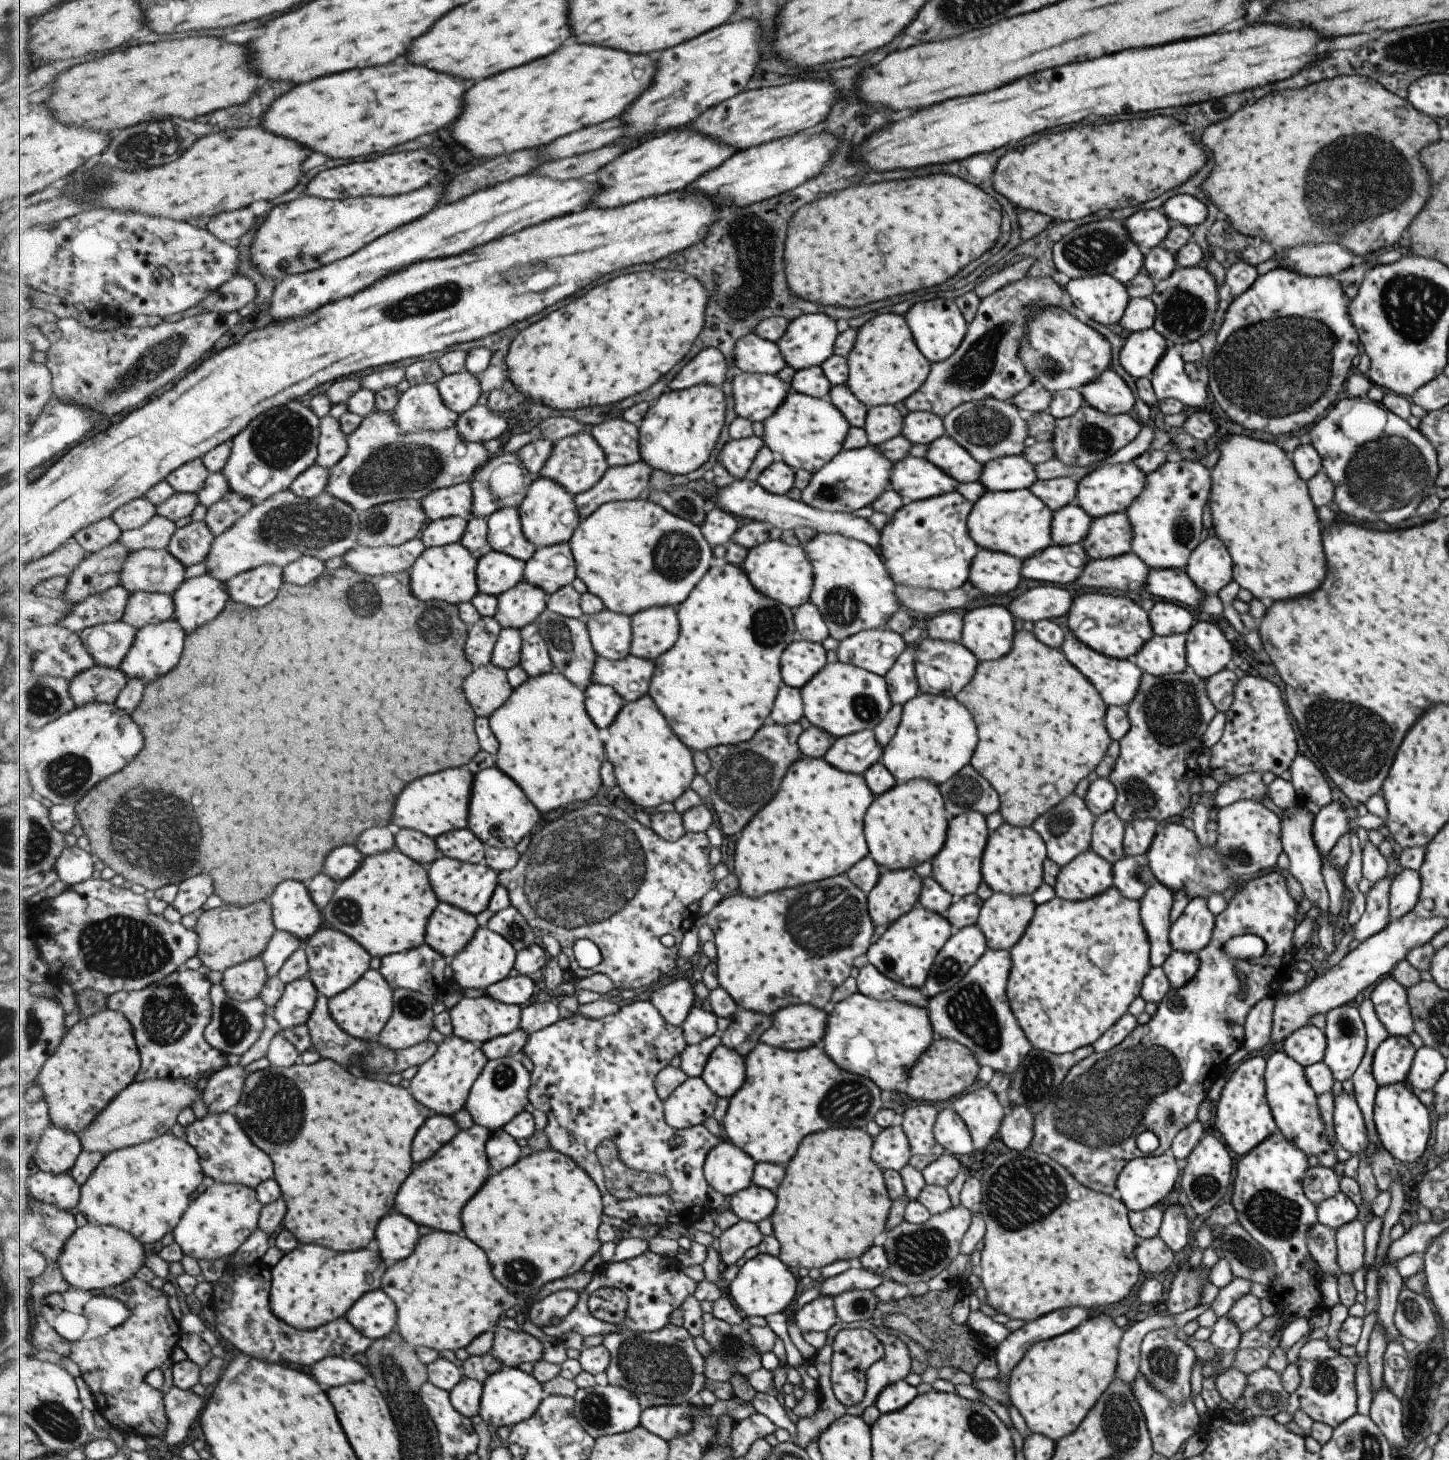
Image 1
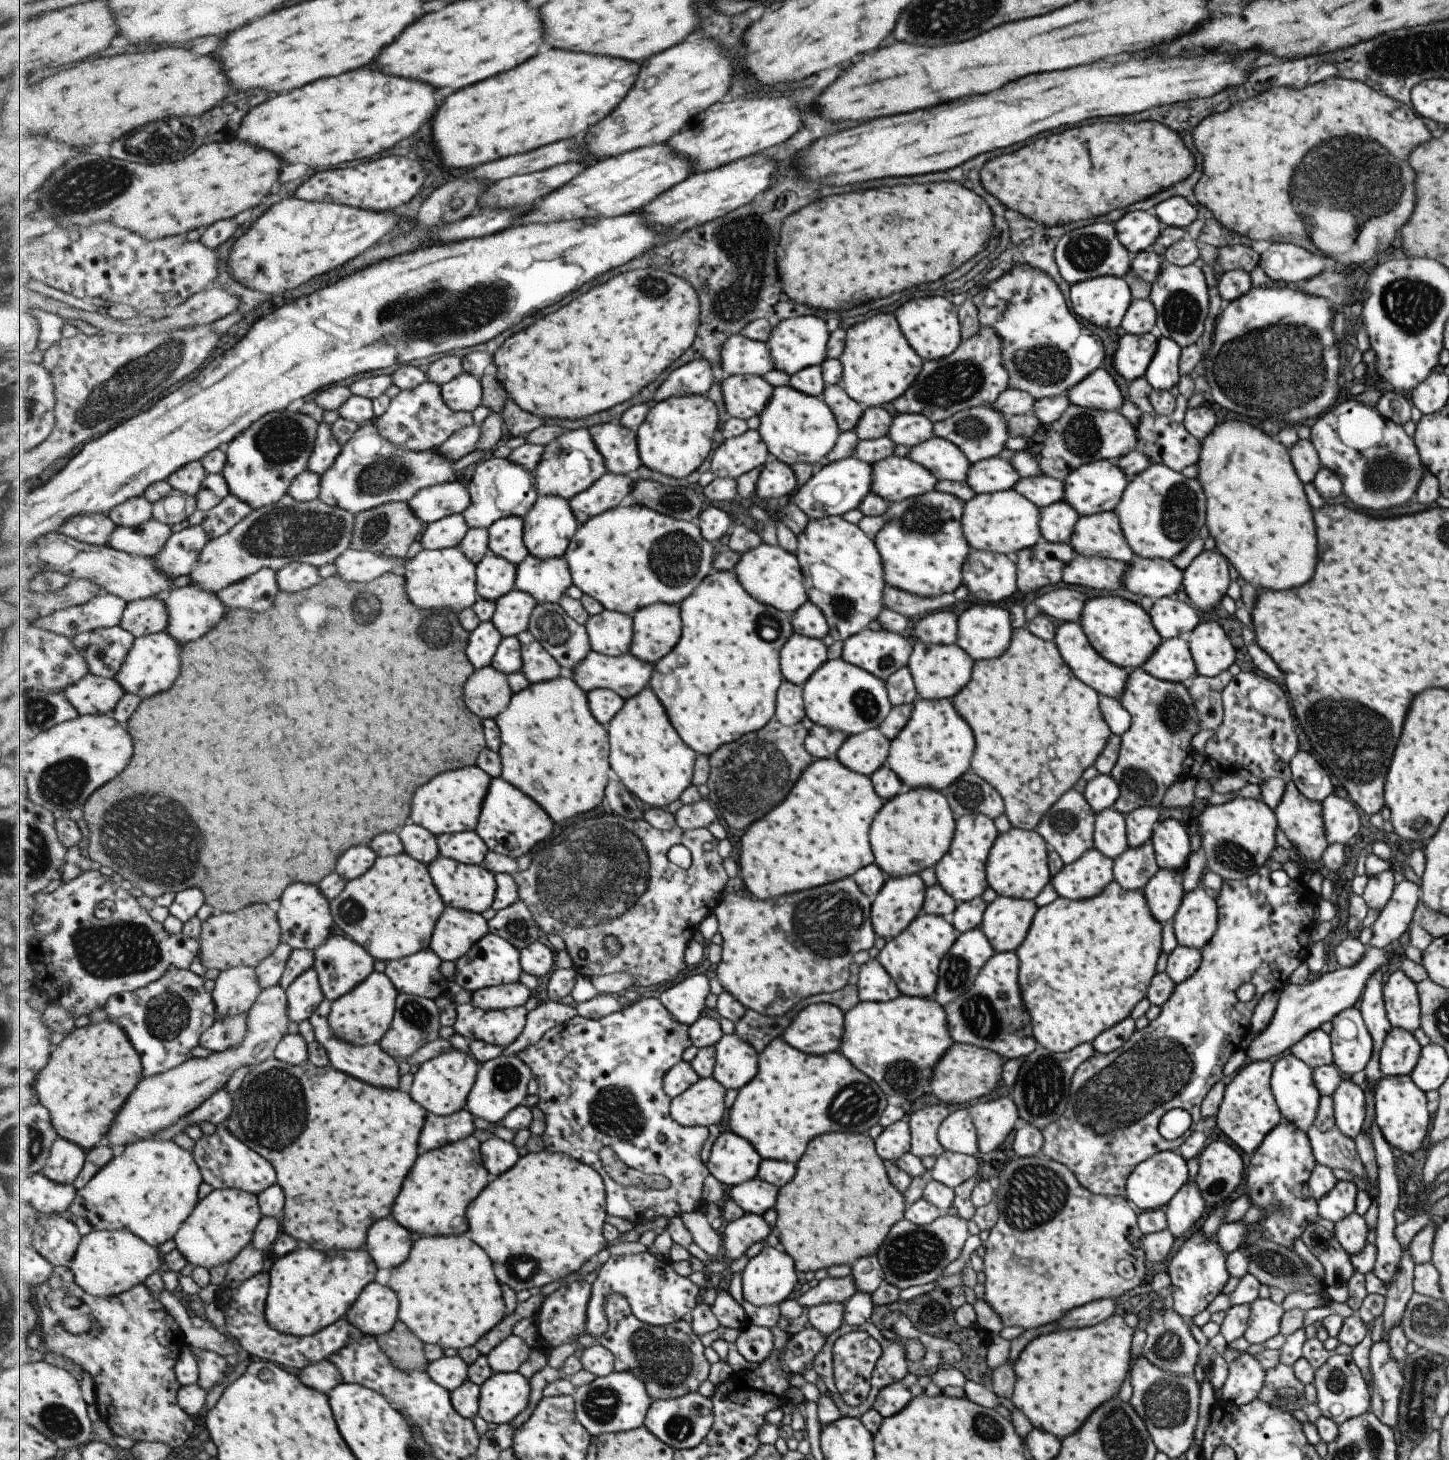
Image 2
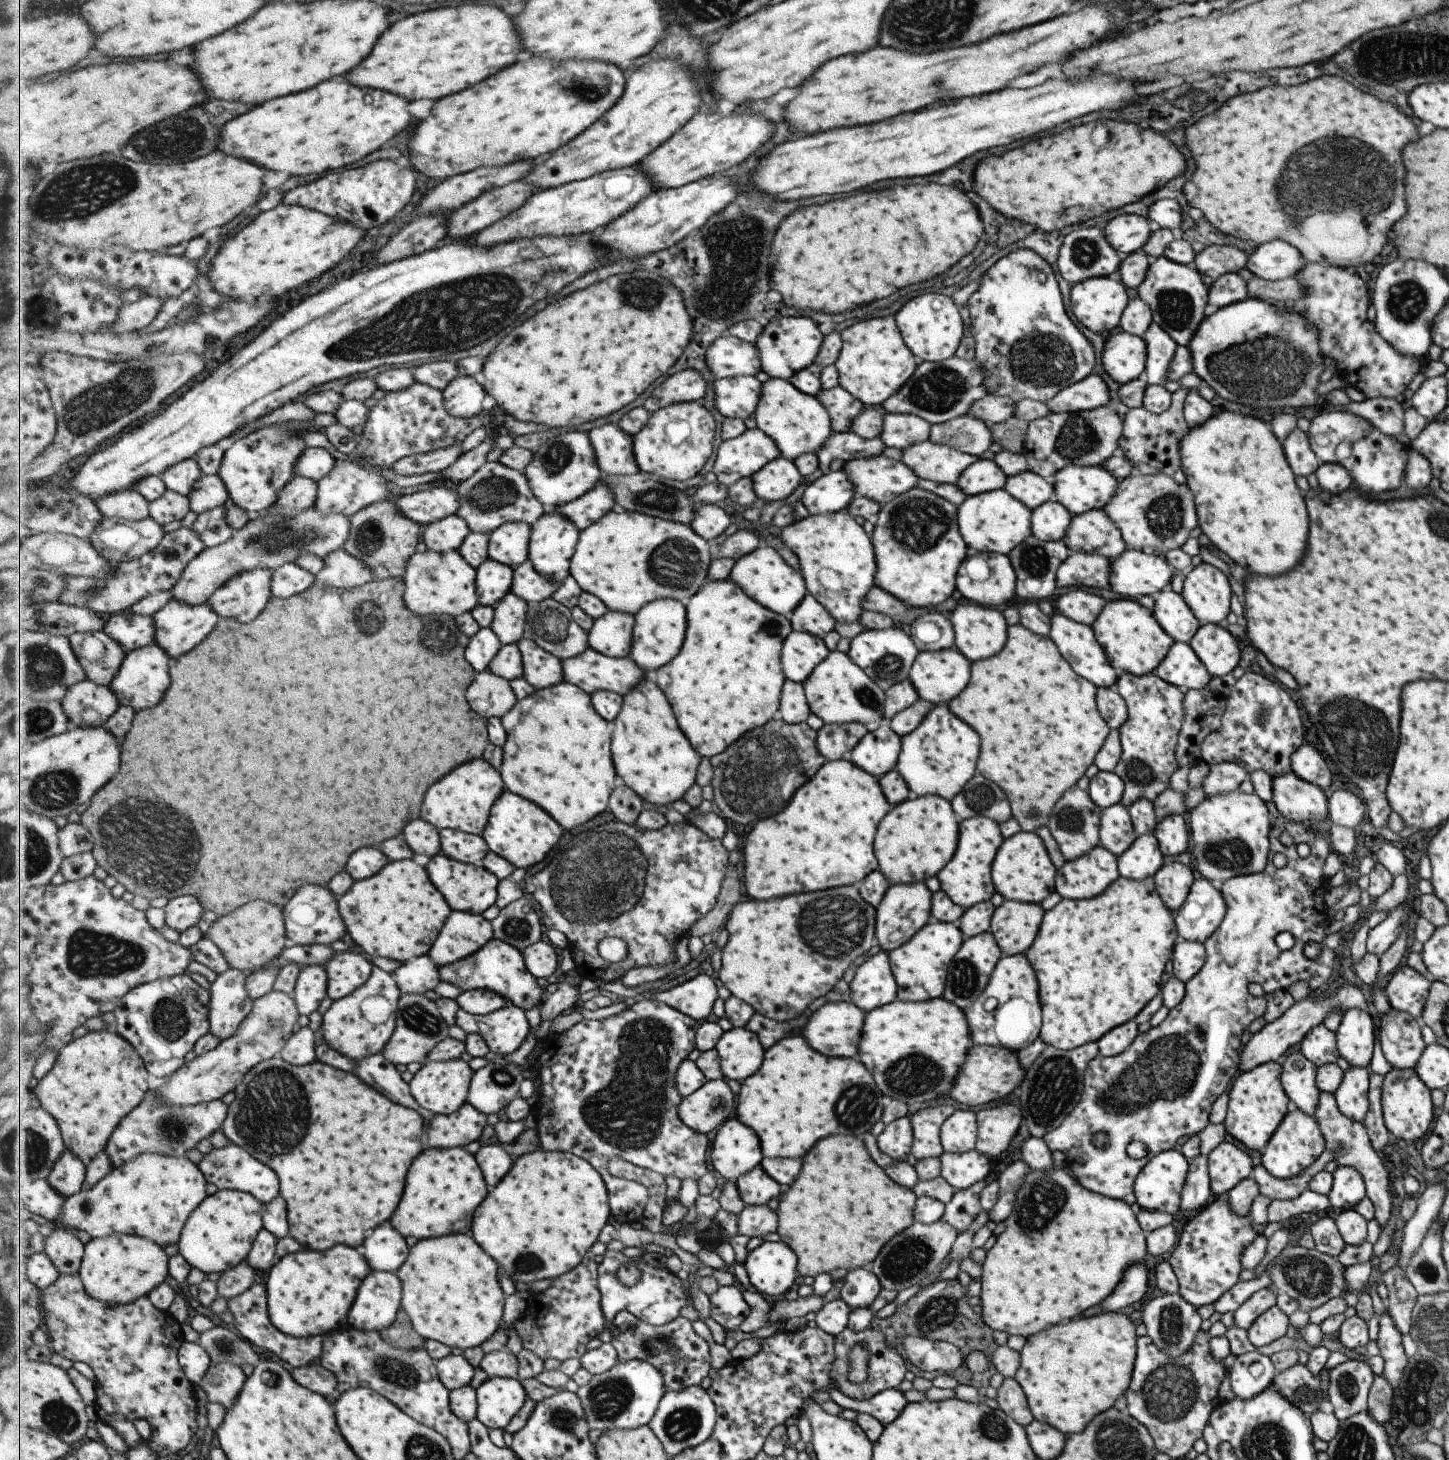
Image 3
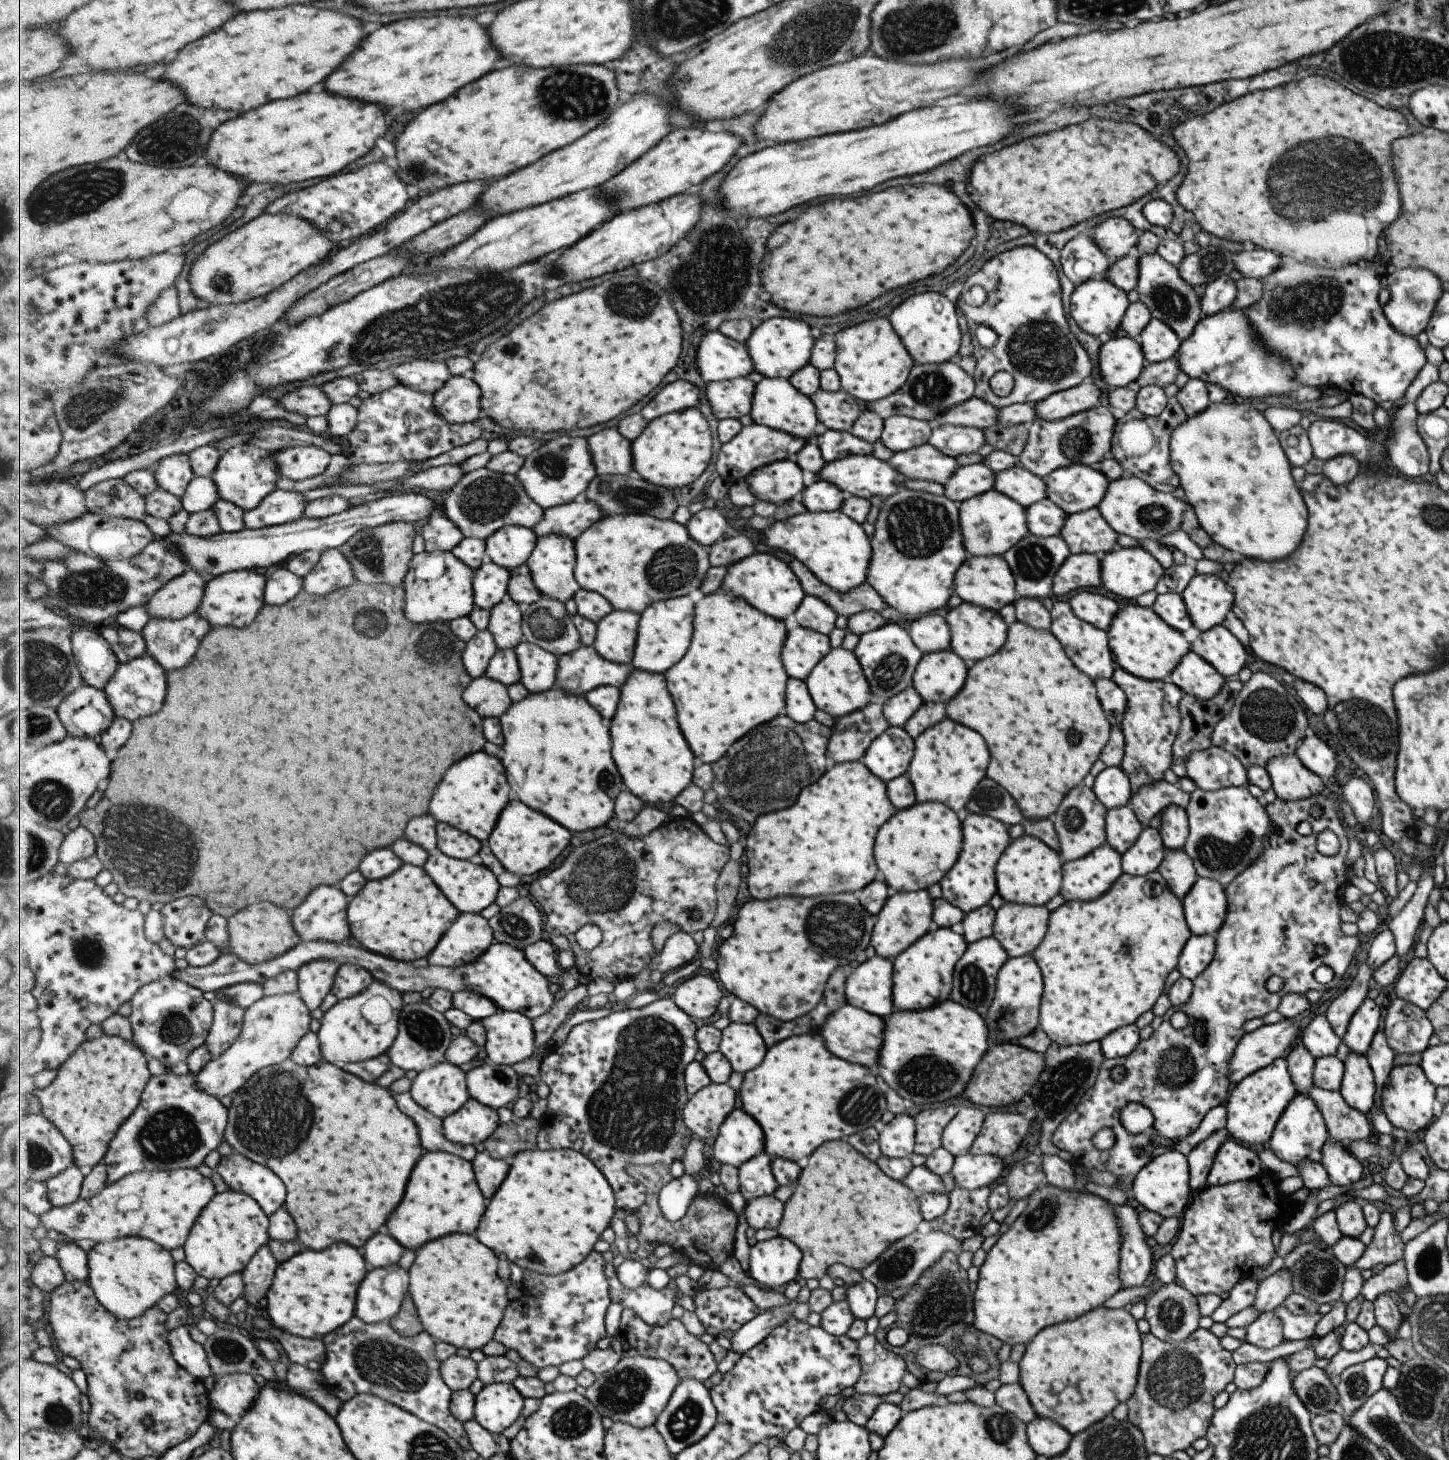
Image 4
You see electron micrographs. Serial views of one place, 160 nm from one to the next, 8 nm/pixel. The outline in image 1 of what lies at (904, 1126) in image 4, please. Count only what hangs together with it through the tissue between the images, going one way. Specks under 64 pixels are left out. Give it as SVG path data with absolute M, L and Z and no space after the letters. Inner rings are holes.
M899 1125L885 1127L872 1138L871 1160L881 1169L898 1171L912 1154L907 1137Z

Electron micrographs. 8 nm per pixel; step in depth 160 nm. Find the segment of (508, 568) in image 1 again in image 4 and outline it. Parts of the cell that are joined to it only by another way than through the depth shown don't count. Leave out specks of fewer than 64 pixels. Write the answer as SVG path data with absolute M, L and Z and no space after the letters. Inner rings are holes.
M486 560L476 571L474 579L475 605L483 610L496 607L508 594L511 579L512 573L509 569L492 560Z

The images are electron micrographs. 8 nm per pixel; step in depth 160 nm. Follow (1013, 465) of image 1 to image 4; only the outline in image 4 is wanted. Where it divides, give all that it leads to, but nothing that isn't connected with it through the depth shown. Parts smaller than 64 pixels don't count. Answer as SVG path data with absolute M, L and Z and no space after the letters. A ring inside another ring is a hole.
M983 463L957 467L953 474L942 484L943 495L958 504L972 496L992 489L994 472Z

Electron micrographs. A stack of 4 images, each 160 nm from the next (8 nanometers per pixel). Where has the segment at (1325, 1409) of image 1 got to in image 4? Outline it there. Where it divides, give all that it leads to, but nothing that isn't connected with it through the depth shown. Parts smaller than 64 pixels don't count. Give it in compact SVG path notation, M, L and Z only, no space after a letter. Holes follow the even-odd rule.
M1373 1357L1346 1367L1337 1376L1334 1382L1345 1420L1382 1387L1381 1377L1387 1366L1384 1358Z

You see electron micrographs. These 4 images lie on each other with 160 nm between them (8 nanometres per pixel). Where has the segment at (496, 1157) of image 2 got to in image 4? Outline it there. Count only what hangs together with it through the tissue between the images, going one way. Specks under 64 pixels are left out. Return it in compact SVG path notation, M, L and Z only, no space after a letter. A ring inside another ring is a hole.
M487 1150L479 1153L472 1163L481 1190L490 1201L505 1182L511 1165L507 1164L505 1160L493 1158Z

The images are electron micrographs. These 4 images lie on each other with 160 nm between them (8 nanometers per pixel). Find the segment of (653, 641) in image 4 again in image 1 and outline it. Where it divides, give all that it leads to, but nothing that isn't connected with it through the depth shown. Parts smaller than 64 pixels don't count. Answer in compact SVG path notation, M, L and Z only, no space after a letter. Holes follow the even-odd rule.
M651 607L631 617L632 654L635 656L656 661L680 639L677 607Z

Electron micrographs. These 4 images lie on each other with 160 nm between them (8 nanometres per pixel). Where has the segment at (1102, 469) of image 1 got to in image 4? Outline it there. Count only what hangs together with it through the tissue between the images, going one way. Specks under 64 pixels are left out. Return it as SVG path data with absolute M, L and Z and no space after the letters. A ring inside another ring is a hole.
M1070 464L1044 476L1045 497L1066 515L1096 507L1109 481L1094 466Z

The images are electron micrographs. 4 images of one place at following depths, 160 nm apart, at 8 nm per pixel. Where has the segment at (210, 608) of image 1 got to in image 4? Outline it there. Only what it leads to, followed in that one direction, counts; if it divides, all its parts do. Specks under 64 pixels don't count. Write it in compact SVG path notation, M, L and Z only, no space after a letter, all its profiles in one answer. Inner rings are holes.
M195 612L179 620L152 618L140 633L149 648L147 654L157 659L167 672L171 672L171 670L185 668L195 658L195 654L197 654L205 636L207 636L207 632L211 631L212 628L213 626L209 624L209 621Z

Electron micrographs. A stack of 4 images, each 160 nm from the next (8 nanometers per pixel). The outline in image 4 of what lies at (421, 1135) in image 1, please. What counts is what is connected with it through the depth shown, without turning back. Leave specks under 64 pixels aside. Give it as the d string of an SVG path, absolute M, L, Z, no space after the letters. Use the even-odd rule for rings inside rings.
M470 1097L460 1111L444 1119L447 1138L457 1144L484 1143L500 1127L499 1112L492 1106Z

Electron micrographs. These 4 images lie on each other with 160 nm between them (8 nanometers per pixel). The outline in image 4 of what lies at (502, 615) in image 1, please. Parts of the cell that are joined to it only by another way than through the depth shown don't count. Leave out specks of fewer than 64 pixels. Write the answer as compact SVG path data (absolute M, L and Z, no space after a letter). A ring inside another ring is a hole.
M509 594L490 610L489 630L496 637L499 649L508 651L516 649L525 641L527 628L525 614L521 605Z

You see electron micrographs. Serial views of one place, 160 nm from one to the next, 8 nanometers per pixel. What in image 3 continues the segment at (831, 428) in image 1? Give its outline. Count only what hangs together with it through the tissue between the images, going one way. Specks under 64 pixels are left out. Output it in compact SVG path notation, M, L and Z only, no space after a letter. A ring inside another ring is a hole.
M770 378L764 383L754 418L757 426L777 441L780 456L792 460L805 453L816 453L832 433L830 416L824 405L816 397L801 392L788 379Z

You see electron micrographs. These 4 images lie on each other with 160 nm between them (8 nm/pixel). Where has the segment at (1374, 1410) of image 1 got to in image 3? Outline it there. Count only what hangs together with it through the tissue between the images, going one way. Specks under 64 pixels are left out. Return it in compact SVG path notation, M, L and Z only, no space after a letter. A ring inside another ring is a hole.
M1377 1313L1378 1320L1378 1337L1376 1346L1379 1354L1384 1360L1384 1369L1382 1376L1396 1390L1403 1367L1408 1357L1403 1353L1401 1347L1401 1334L1394 1327L1394 1322L1387 1313Z

